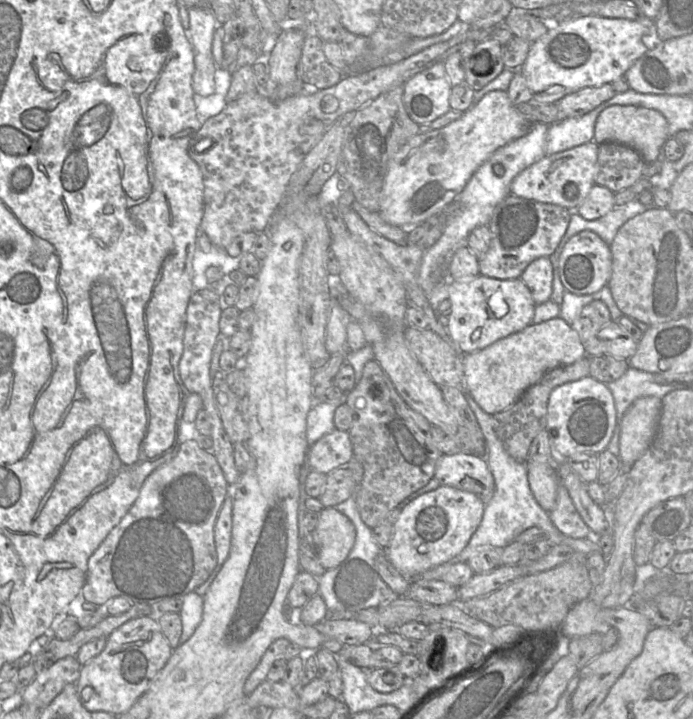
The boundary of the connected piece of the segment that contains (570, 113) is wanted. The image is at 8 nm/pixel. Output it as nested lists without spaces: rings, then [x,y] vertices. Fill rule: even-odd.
[[[612,83],[601,86],[584,87],[576,92],[567,94],[556,104],[562,113],[562,119],[587,114],[616,94]]]

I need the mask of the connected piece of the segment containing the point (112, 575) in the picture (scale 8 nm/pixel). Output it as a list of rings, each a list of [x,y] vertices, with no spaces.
[[[195,440],[180,444],[175,457],[145,479],[133,505],[89,558],[82,588],[84,599],[97,607],[105,607],[116,597],[128,598],[134,604],[158,605],[193,592],[217,565],[214,528],[229,493],[230,485],[212,451],[200,448]]]

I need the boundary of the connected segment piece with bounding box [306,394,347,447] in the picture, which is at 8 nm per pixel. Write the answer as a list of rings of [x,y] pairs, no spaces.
[[[347,395],[331,402],[321,402],[310,409],[306,419],[306,437],[309,447],[321,437],[332,432],[335,428],[334,412],[346,402]]]

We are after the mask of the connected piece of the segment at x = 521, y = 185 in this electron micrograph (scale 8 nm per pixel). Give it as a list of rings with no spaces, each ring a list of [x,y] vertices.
[[[590,141],[562,152],[544,156],[513,179],[510,194],[575,211],[595,185],[598,149],[599,144]]]

